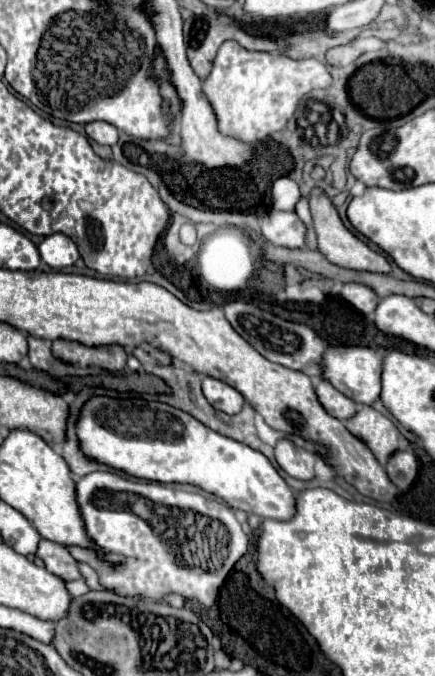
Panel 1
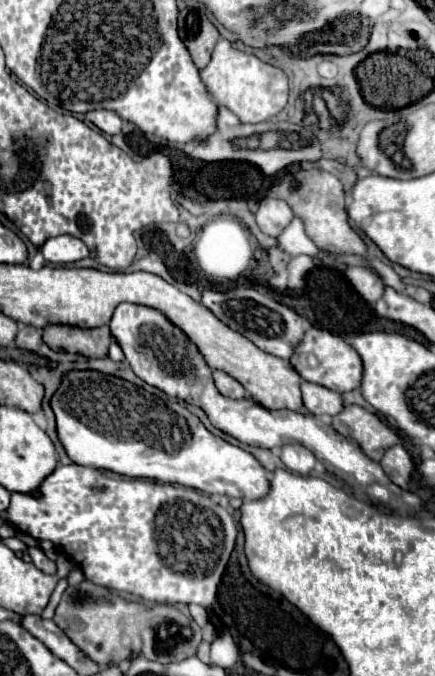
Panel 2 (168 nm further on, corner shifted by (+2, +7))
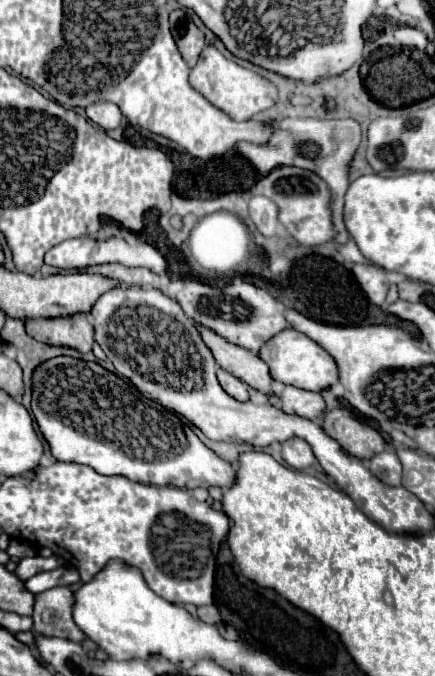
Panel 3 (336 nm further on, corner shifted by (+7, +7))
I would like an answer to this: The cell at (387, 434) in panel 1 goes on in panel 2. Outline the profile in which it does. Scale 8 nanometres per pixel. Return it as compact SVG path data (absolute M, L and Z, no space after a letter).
M359 405L343 407L343 411L333 417L333 429L343 437L351 437L361 451L377 463L389 447L399 443L399 437L391 427Z

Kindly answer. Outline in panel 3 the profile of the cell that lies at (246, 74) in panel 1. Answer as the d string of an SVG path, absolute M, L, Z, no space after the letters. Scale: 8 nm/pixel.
M208 45L202 55L198 65L190 71L190 85L200 91L214 107L226 111L234 121L248 121L260 111L266 111L278 103L278 89L272 81L266 77L226 59L214 45Z

